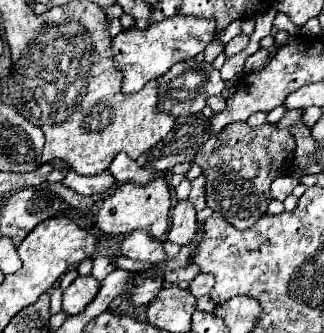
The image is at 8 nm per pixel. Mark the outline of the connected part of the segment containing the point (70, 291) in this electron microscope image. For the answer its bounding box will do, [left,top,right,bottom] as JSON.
[61,277,99,315]

